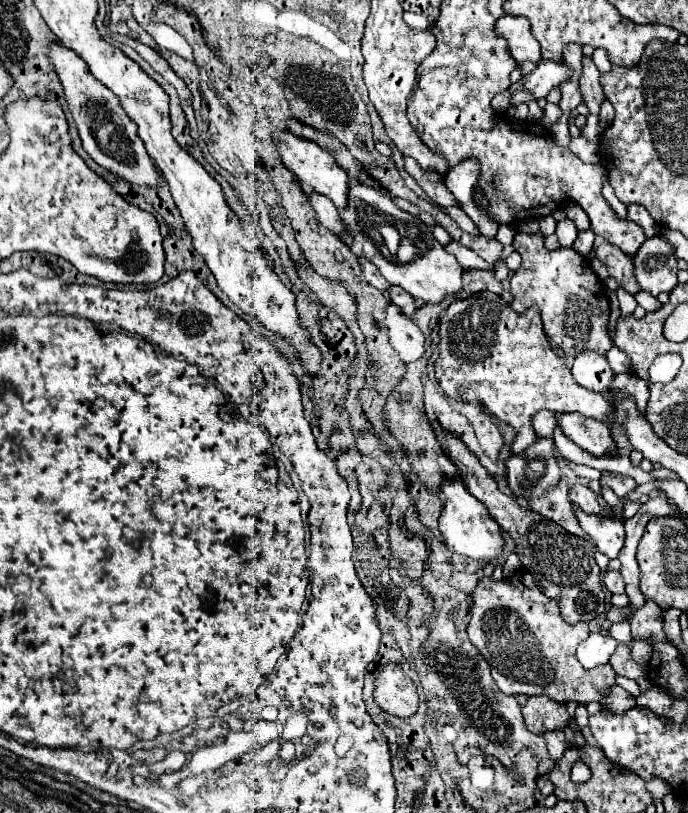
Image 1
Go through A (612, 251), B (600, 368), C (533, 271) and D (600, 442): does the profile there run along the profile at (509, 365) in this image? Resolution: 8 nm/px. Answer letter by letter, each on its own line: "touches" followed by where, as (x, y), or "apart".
A: apart
B: touches (581, 385)
C: touches (539, 314)
D: touches (585, 416)

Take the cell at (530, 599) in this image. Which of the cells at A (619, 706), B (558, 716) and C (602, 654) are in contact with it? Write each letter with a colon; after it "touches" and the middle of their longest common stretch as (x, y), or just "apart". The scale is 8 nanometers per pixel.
A: touches (606, 692)
B: touches (548, 697)
C: touches (580, 662)

